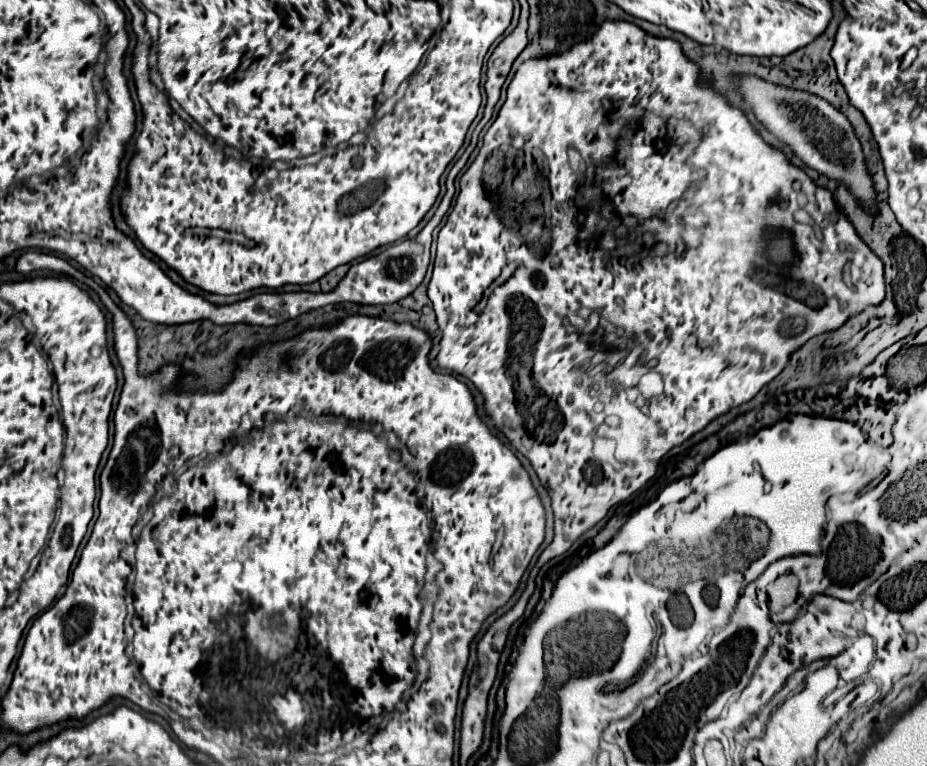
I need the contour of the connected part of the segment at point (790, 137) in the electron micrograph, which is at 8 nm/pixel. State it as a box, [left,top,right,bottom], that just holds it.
[739,76,875,210]

